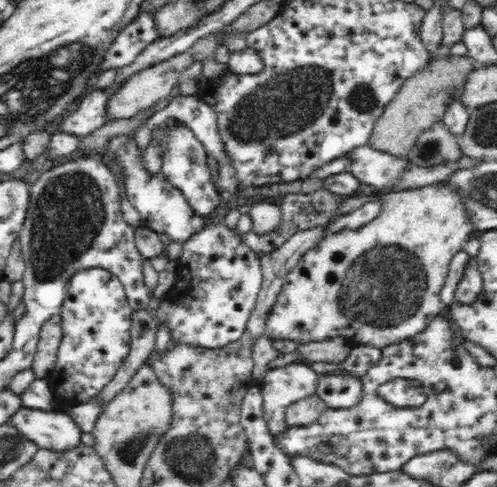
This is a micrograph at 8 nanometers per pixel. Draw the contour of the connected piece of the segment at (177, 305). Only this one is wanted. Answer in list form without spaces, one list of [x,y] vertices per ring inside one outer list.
[[[214,220],[207,224],[189,241],[182,243],[183,252],[175,263],[180,270],[180,278],[164,299],[153,305],[159,322],[168,322],[171,332],[171,343],[192,344],[204,348],[221,349],[228,343],[236,342],[246,328],[250,313],[256,306],[257,296],[263,284],[263,272],[260,257],[250,247],[240,241],[240,234],[234,229]]]

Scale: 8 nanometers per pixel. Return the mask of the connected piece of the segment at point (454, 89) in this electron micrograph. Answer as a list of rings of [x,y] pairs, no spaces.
[[[451,55],[447,59],[438,57],[435,61],[428,62],[424,70],[404,82],[398,94],[388,103],[373,127],[367,146],[394,157],[407,159],[420,133],[435,122],[442,121],[451,98],[461,96],[468,74],[476,66],[470,56],[464,55]]]

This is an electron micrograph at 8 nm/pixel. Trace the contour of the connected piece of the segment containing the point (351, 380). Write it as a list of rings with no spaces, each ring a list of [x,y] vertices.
[[[344,370],[320,374],[315,393],[326,403],[328,409],[356,406],[363,399],[361,377],[344,373]]]

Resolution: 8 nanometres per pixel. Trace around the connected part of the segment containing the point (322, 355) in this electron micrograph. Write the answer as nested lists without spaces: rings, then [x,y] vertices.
[[[344,337],[324,339],[316,342],[299,343],[300,359],[314,363],[342,362],[348,356],[350,346]]]

